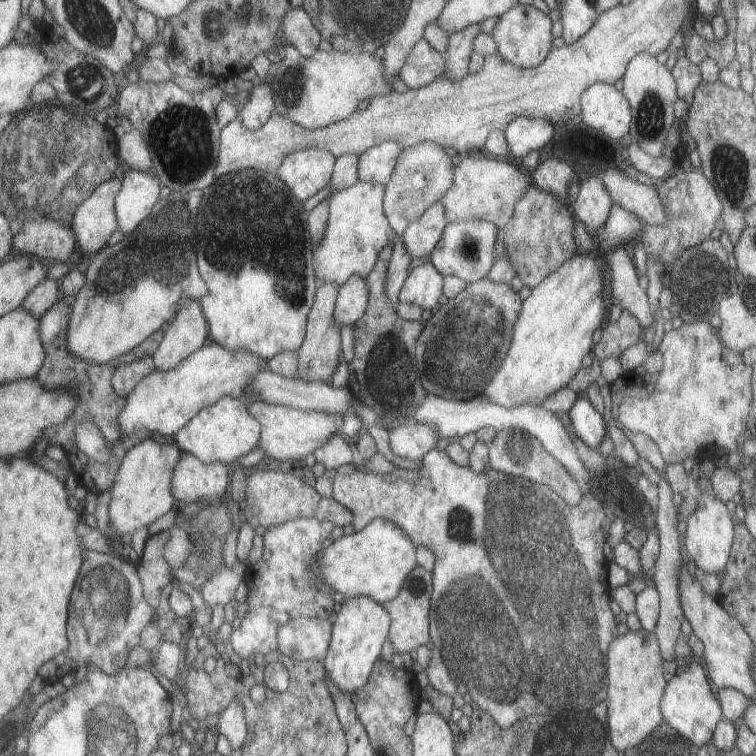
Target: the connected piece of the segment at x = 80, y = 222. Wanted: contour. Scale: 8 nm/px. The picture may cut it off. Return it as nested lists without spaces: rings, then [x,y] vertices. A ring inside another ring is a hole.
[[[123,178],[109,180],[95,190],[95,194],[79,208],[73,228],[79,238],[79,246],[87,260],[103,252],[115,230],[121,230],[121,218],[117,214],[117,196],[123,190]]]

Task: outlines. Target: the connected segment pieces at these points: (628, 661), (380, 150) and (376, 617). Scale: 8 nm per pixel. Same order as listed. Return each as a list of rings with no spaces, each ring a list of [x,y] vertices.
[[[639,628],[635,632],[627,632],[617,636],[609,644],[607,652],[607,726],[611,744],[625,752],[635,744],[641,744],[661,722],[661,700],[665,694],[665,672],[663,672],[663,654],[655,632]]]
[[[387,142],[375,148],[369,148],[359,156],[359,178],[361,182],[377,182],[387,186],[395,170],[397,158],[403,148],[395,142]]]
[[[355,596],[345,600],[341,612],[337,614],[333,644],[325,660],[329,678],[351,694],[363,688],[375,668],[375,660],[381,654],[381,646],[387,640],[387,632],[391,630],[391,624],[393,620],[389,616],[389,610],[377,600],[371,600],[369,596]]]

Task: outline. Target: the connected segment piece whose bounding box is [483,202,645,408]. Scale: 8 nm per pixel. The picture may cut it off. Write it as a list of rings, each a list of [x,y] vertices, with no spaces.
[[[613,202],[607,220],[597,232],[593,232],[593,248],[585,252],[577,250],[571,258],[561,262],[559,270],[549,274],[531,290],[515,324],[511,350],[491,384],[485,388],[483,396],[505,408],[515,408],[521,404],[541,406],[549,394],[571,382],[583,364],[583,356],[593,350],[591,334],[595,328],[605,324],[607,294],[611,294],[611,284],[607,290],[605,276],[605,268],[609,268],[609,256],[617,250],[623,250],[623,246],[627,246],[631,240],[637,242],[643,226],[645,224],[639,216]]]

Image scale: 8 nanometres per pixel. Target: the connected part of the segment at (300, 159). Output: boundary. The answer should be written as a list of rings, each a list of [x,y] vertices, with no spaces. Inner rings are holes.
[[[309,148],[289,156],[279,174],[301,200],[309,200],[333,184],[337,162],[339,158],[333,152],[323,148]]]

